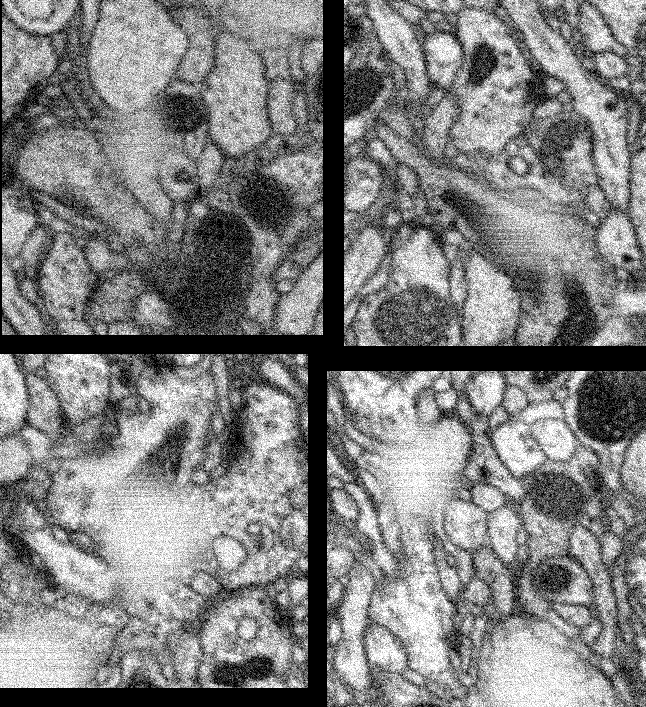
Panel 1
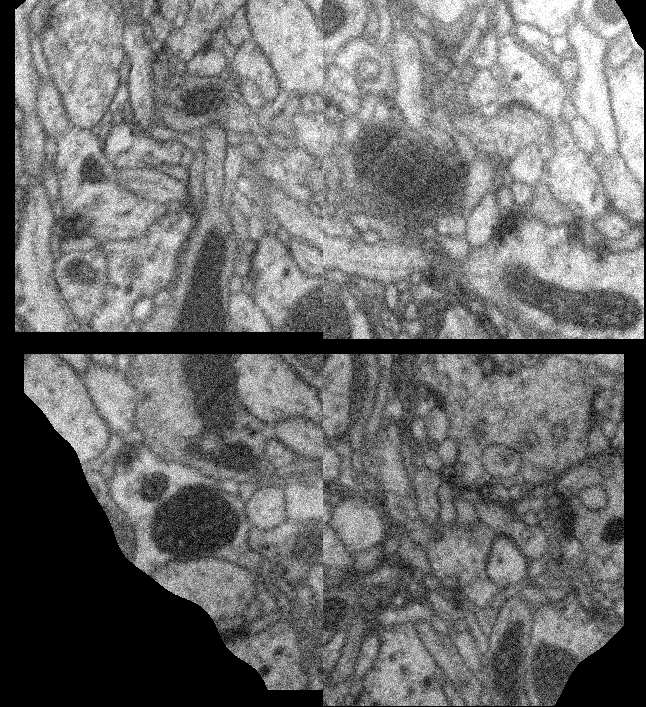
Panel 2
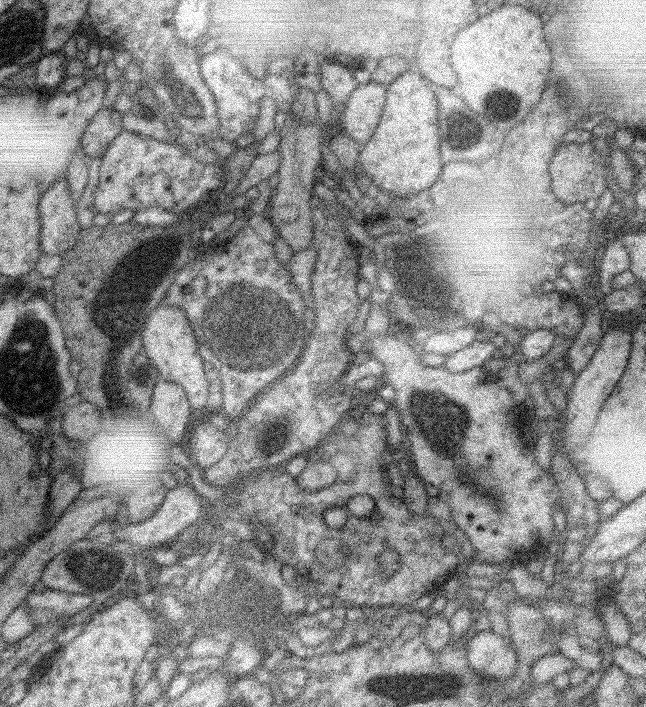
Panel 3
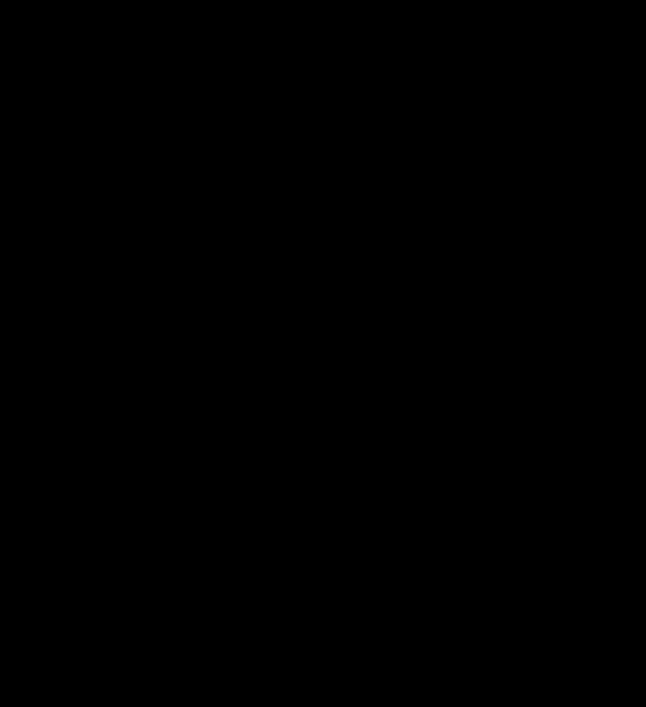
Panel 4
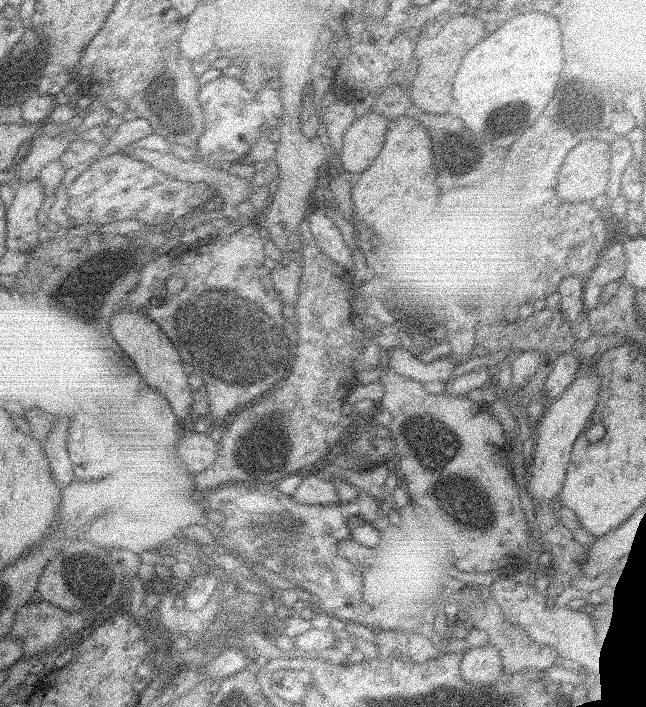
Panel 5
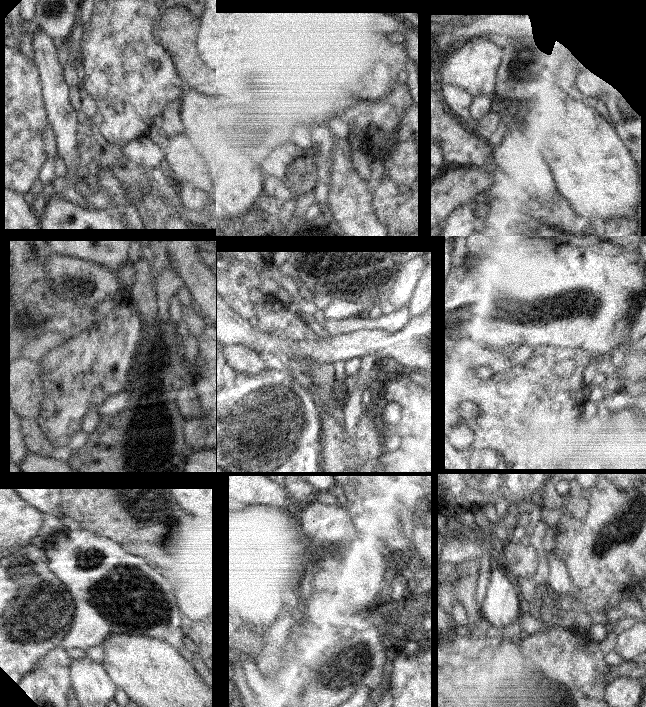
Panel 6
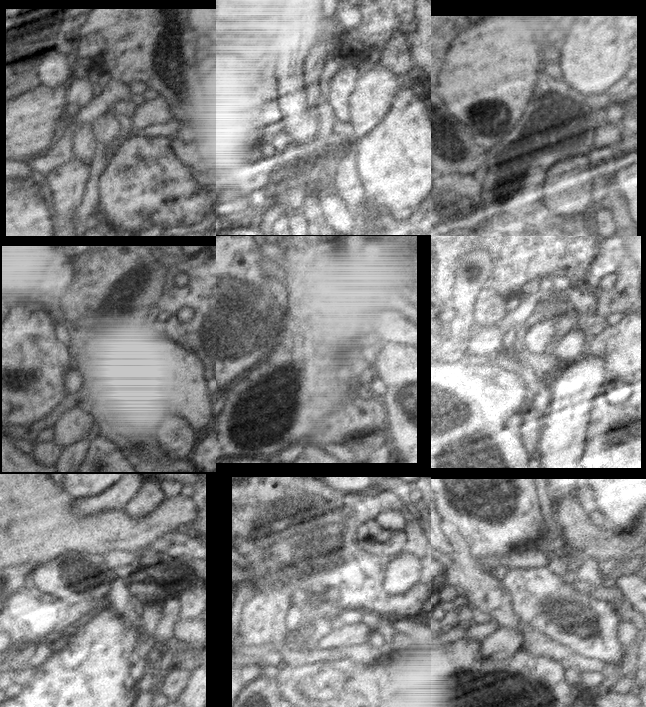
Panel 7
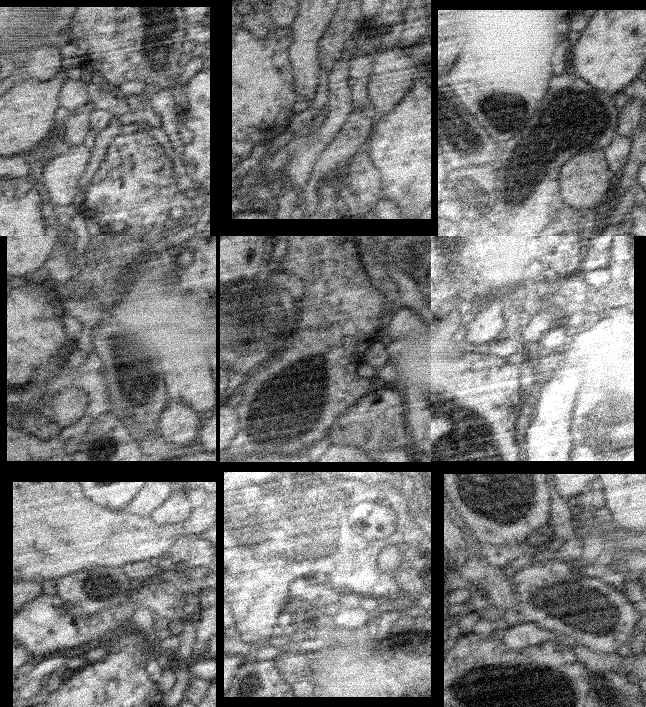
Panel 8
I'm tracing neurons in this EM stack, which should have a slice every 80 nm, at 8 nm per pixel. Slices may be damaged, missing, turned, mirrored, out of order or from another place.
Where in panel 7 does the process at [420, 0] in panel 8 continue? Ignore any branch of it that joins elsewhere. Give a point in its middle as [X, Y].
[396, 58]

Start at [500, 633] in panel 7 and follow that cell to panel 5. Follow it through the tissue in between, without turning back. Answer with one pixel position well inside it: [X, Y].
[481, 665]

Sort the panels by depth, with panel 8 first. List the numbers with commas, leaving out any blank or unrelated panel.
8, 7, 5, 3, 6, 2, 1

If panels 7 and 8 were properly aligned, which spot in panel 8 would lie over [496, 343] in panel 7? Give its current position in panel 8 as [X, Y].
[488, 336]

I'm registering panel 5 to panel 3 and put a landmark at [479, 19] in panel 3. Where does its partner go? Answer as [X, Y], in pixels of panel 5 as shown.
[487, 41]

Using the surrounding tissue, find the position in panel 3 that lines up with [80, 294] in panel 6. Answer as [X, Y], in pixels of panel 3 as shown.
[192, 117]

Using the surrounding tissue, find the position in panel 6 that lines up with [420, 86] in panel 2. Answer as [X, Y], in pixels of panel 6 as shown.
[349, 178]

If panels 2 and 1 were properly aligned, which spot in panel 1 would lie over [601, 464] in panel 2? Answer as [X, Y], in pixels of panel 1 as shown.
[219, 604]

